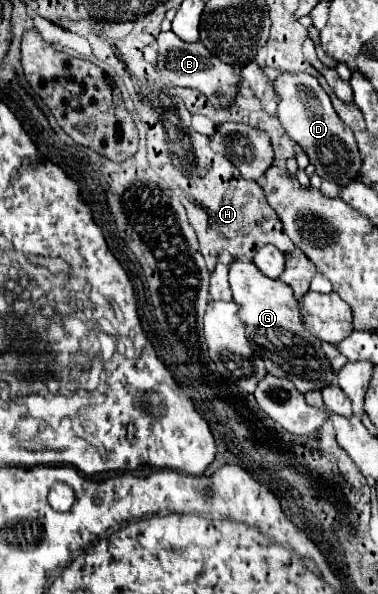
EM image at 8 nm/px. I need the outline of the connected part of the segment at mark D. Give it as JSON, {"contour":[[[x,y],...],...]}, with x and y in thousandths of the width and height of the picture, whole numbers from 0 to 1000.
{"contour":[[[746,123],[725,136],[725,153],[735,160],[735,200],[751,221],[804,251],[804,258],[820,264],[820,274],[841,281],[836,291],[852,301],[889,305],[894,311],[942,301],[958,271],[937,224],[899,204],[868,157],[847,146],[841,133],[810,123]]]}

